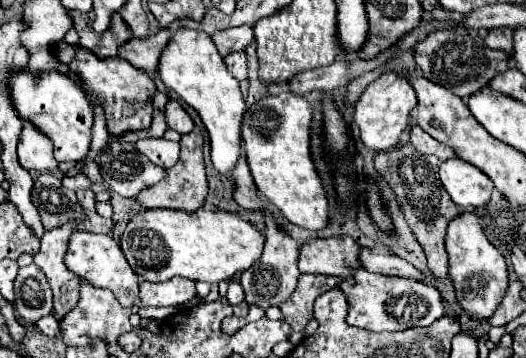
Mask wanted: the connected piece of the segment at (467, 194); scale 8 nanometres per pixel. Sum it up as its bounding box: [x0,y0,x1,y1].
[439,157,493,211]

